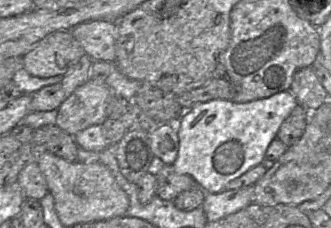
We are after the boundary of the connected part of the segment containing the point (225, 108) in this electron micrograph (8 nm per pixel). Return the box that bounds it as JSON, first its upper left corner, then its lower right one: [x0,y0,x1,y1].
[172,91,298,193]

